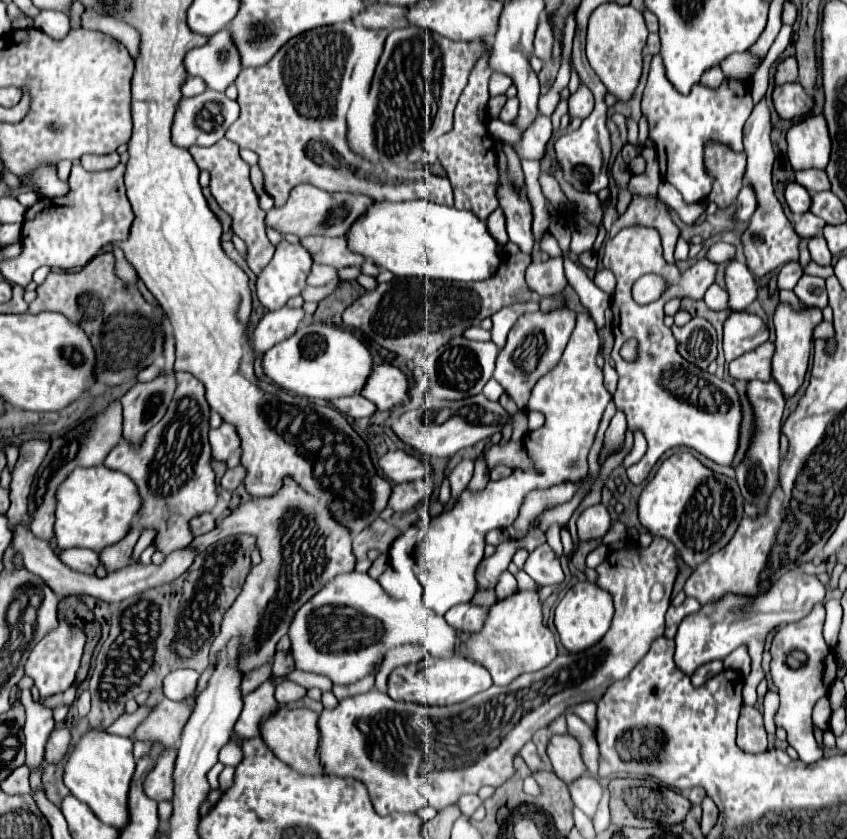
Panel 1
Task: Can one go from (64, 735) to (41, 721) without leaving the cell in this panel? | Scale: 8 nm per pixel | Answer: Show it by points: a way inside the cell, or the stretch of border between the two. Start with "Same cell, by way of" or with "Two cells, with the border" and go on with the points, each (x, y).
Two cells, with the border (44, 761), (46, 744), (49, 742), (50, 734), (53, 733), (57, 725)

